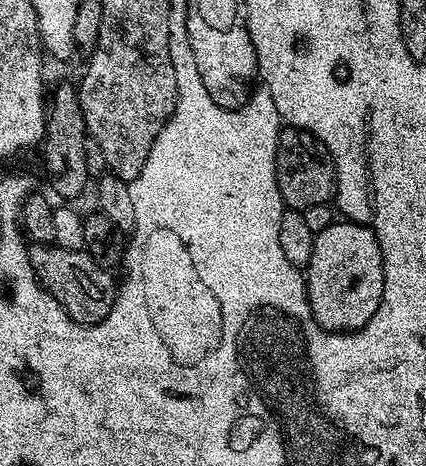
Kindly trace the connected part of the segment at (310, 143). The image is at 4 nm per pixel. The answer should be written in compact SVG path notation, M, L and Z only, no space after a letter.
M281 127L277 142L276 172L278 190L285 205L292 210L327 204L336 194L336 163L326 150L324 140L306 130Z

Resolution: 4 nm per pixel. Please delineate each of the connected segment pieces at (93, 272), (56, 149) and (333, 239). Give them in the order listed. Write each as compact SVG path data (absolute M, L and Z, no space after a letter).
M33 243L27 251L26 260L42 287L59 302L74 322L91 326L100 324L108 317L116 301L118 284L115 279L112 281L113 273L100 268L87 252L59 248L56 243Z
M60 84L56 90L51 91L50 107L46 112L48 125L44 127L42 153L44 152L44 168L48 171L48 180L52 188L61 196L61 201L72 202L75 196L84 192L84 187L89 187L90 177L86 170L86 152L83 146L89 138L88 127L82 114L80 93L77 85Z
M344 218L316 234L306 269L306 287L310 310L320 328L327 332L356 332L366 327L386 291L384 256L372 229Z

